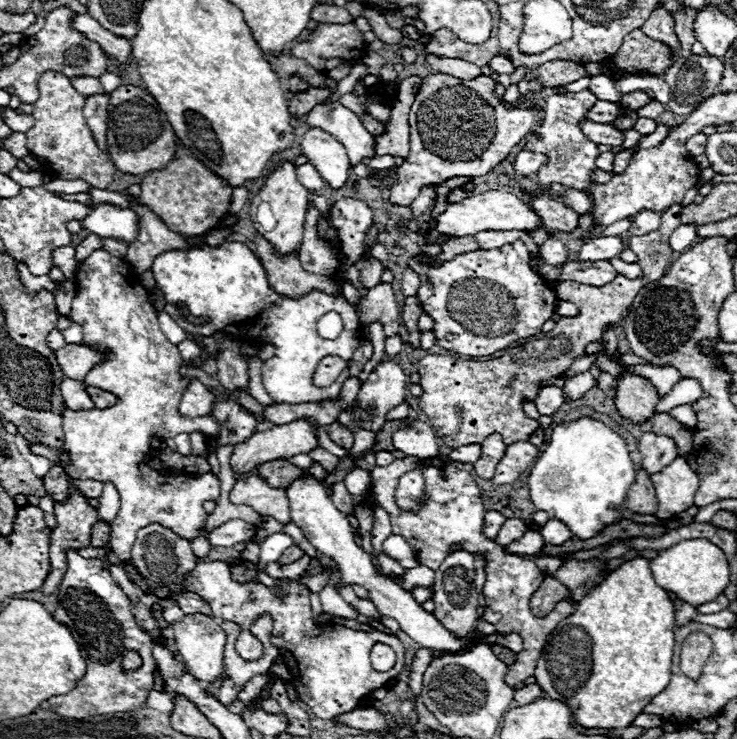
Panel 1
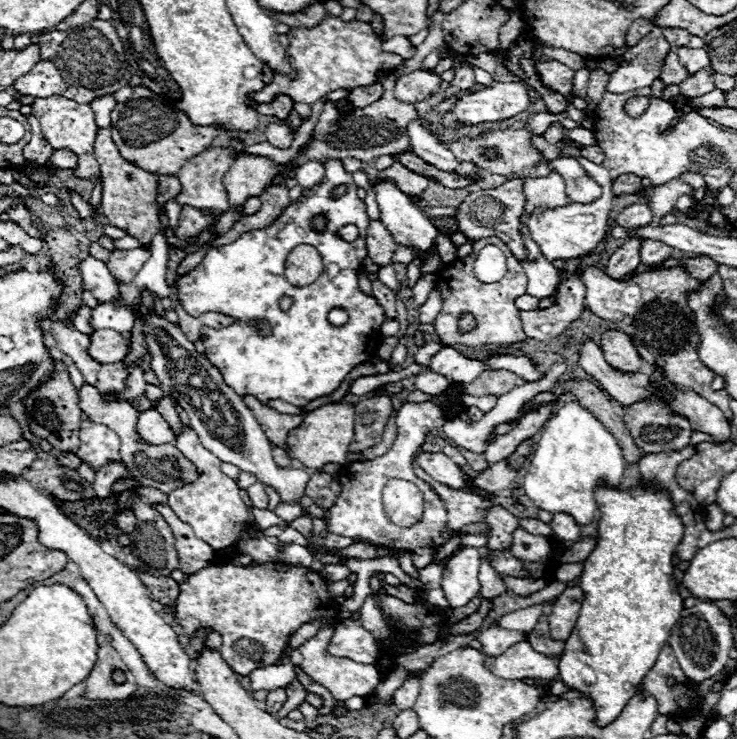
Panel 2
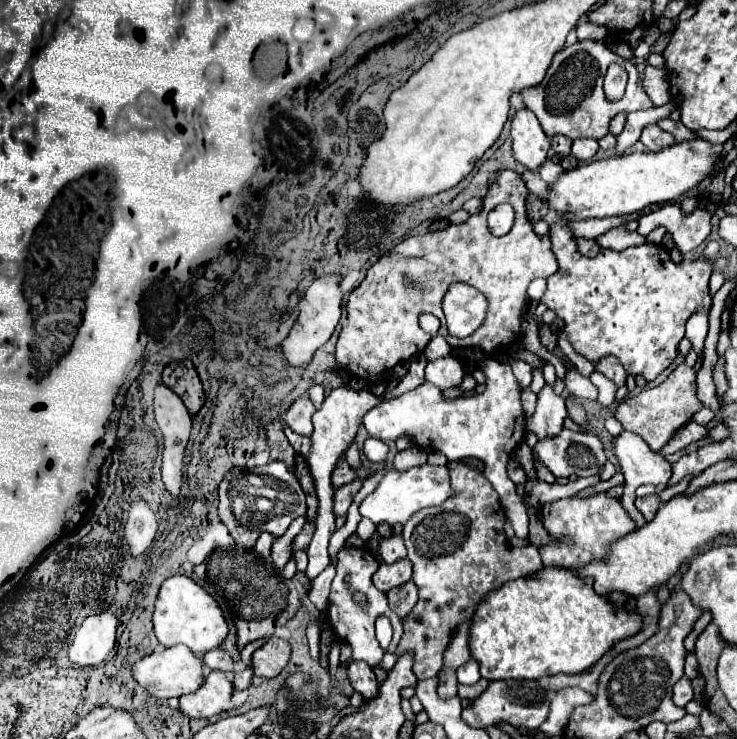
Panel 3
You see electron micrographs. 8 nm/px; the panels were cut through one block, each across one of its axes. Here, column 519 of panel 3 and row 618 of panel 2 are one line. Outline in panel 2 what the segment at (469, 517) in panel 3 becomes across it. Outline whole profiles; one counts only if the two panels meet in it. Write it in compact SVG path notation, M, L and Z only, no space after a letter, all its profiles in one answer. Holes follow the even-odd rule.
M579 586L566 588L558 597L556 606L552 606L547 616L552 640L566 640L572 634L580 614L578 602L584 602L584 594Z

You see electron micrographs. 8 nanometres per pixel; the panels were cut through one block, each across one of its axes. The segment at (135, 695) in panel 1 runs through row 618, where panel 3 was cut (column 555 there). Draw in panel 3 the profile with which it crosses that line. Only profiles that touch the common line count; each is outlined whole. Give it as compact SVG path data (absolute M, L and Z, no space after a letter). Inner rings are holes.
M582 40L582 42L576 42L574 46L568 46L562 52L558 52L558 56L554 56L552 68L546 72L546 78L542 80L542 84L526 88L520 94L524 98L526 108L530 112L534 112L536 118L540 120L548 138L562 134L572 140L576 140L576 138L600 140L602 136L608 134L608 124L616 114L620 114L620 112L628 114L628 112L646 110L646 108L654 106L642 88L642 78L640 78L636 66L632 62L620 58L618 54L614 54L610 48L606 48L604 42L598 42L598 40ZM612 62L624 66L628 72L628 86L626 86L624 98L618 102L606 100L604 90L602 90L602 80L604 80L606 68Z

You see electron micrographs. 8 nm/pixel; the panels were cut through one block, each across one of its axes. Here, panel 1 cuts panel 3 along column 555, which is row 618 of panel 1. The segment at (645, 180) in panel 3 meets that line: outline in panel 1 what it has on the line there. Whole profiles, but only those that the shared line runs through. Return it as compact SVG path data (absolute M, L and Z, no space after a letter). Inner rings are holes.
M204 614L184 616L180 622L174 624L174 636L176 636L176 650L196 680L210 684L216 678L222 678L226 634L210 616L204 616Z

